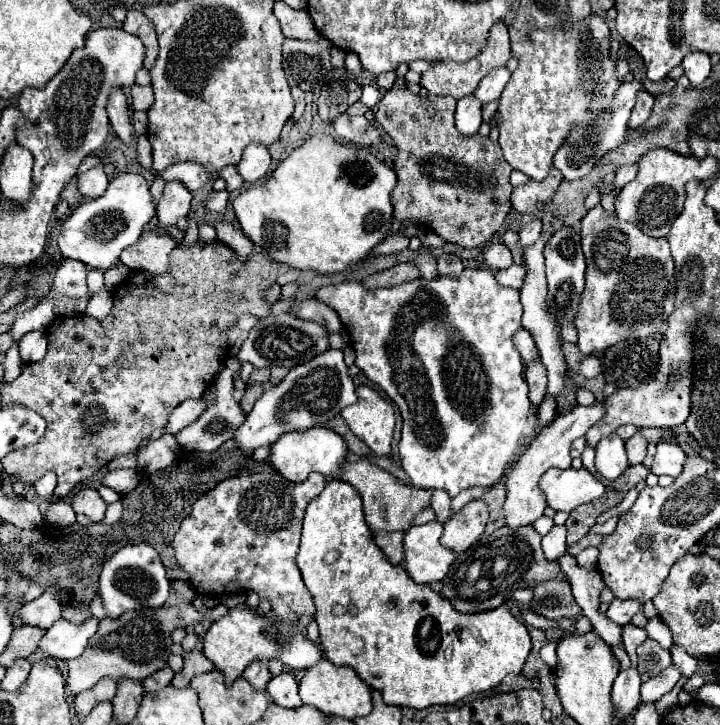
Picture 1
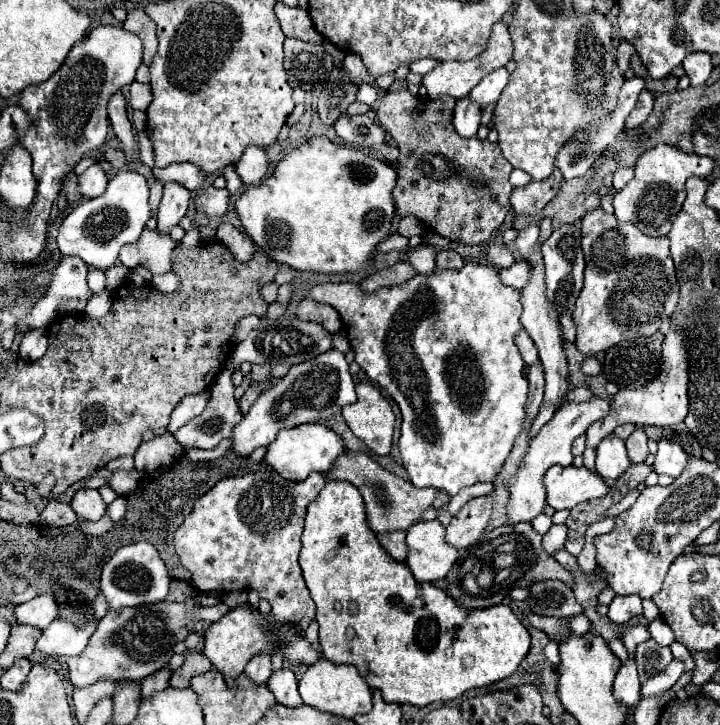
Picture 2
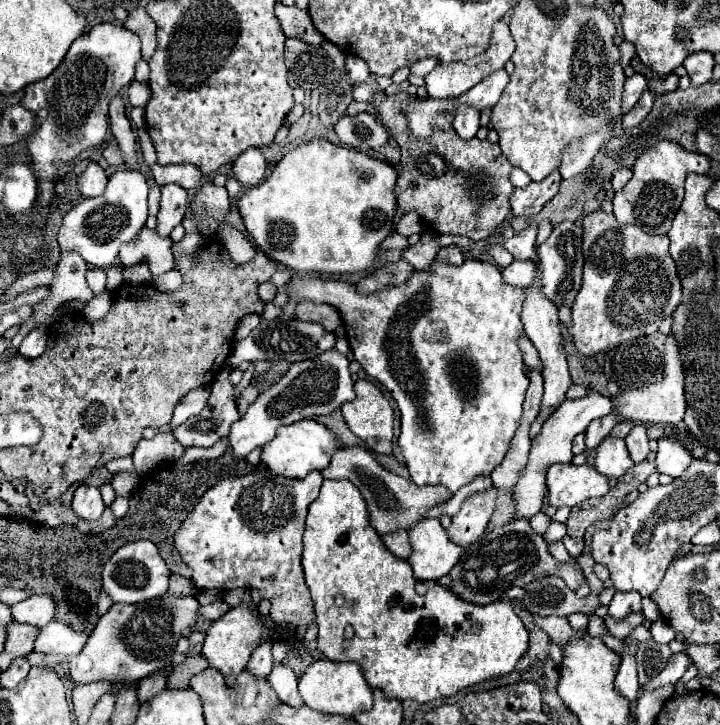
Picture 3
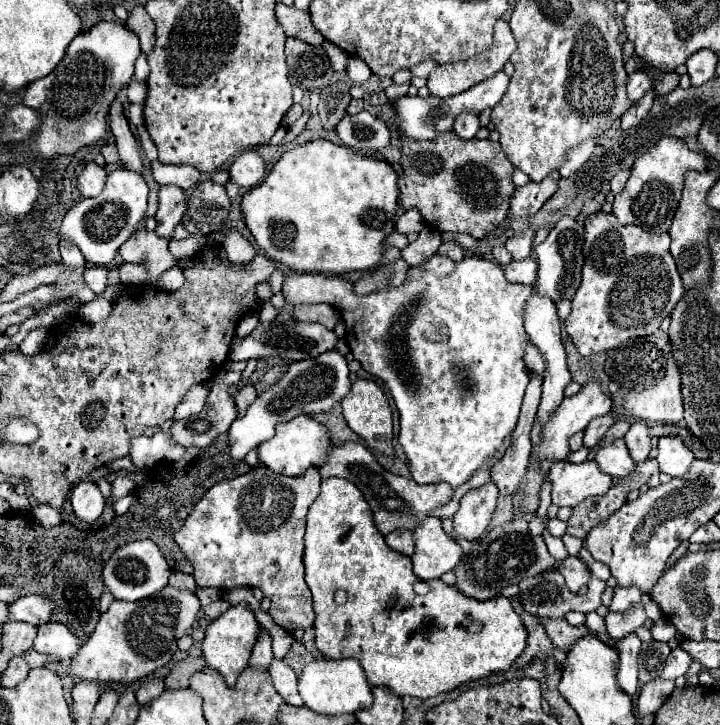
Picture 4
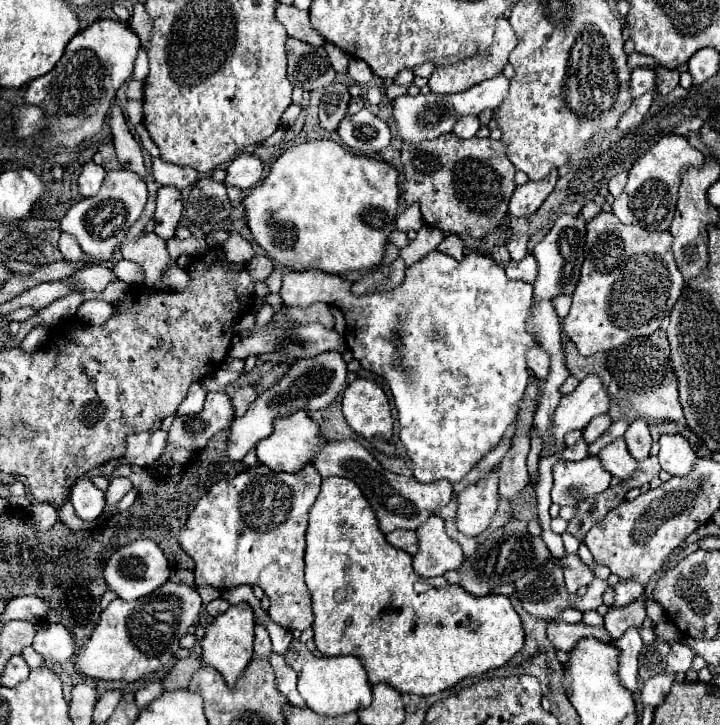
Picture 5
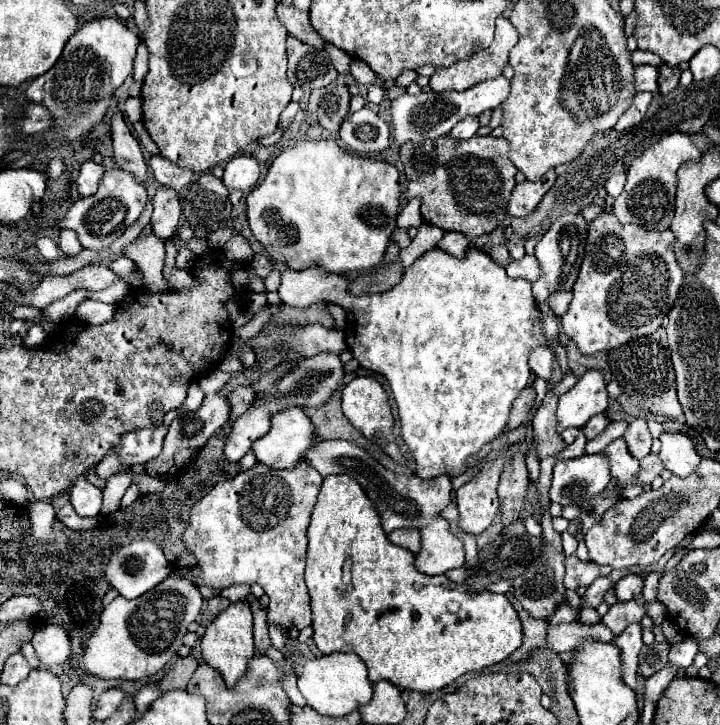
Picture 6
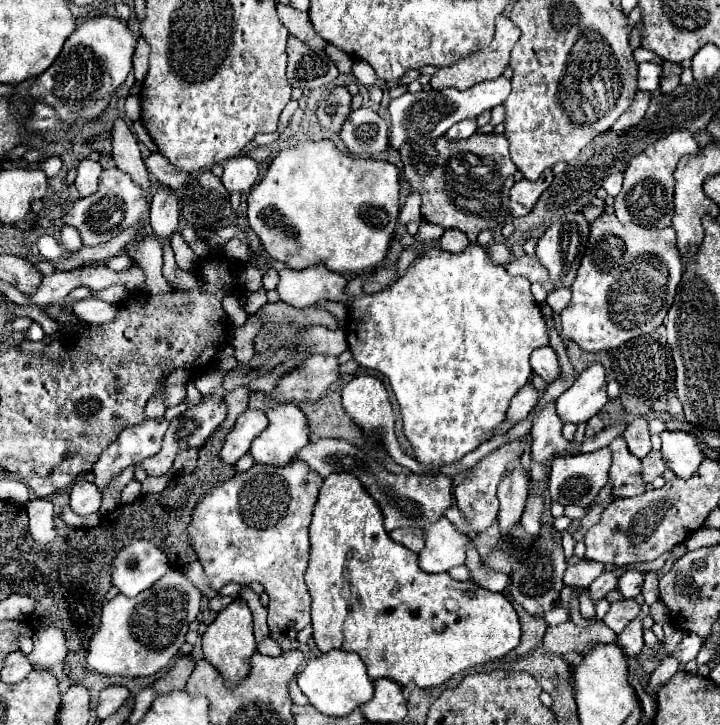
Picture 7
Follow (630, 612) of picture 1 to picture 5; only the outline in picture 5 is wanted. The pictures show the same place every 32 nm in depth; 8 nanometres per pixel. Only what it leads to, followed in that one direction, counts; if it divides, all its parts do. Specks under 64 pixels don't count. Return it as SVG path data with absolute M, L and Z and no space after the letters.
M632 578L630 580L624 580L624 582L618 582L614 586L614 590L616 590L616 596L614 596L616 602L614 602L614 606L626 606L626 604L638 600L642 596L642 592L644 592L642 584L638 584Z

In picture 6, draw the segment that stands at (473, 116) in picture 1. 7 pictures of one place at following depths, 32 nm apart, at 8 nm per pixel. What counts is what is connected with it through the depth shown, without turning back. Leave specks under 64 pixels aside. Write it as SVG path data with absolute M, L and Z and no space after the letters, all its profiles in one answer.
M470 116L470 118L460 120L460 122L452 128L452 132L450 132L448 136L452 136L452 138L472 138L478 128L480 128L478 118L472 118L472 116Z

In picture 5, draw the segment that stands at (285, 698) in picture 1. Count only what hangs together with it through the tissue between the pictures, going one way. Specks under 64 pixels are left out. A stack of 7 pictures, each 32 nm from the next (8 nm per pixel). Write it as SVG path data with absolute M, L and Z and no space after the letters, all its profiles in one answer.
M272 652L270 664L276 670L276 682L278 682L280 692L286 696L288 702L293 706L304 707L305 701L296 690L296 672L284 662L284 656Z

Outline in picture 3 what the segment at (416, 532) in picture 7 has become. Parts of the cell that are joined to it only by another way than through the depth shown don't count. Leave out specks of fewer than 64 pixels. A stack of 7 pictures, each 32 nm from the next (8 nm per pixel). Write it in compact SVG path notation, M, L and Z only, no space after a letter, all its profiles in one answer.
M396 530L392 534L384 534L382 540L384 540L386 548L400 558L408 558L412 552L410 540L408 540L408 530Z

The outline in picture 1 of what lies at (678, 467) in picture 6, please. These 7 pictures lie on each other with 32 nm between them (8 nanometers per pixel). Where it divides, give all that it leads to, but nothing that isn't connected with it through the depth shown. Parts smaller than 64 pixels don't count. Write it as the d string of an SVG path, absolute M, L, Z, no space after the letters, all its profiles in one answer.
M658 442L658 450L654 456L654 464L652 464L652 472L656 476L680 476L682 468L684 468L684 460L686 454L682 452L682 448L674 442Z

